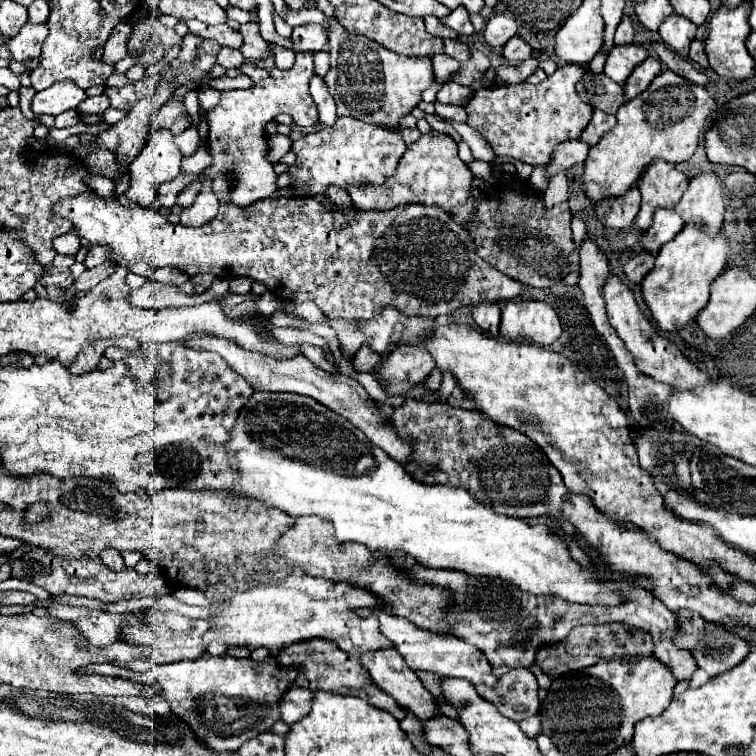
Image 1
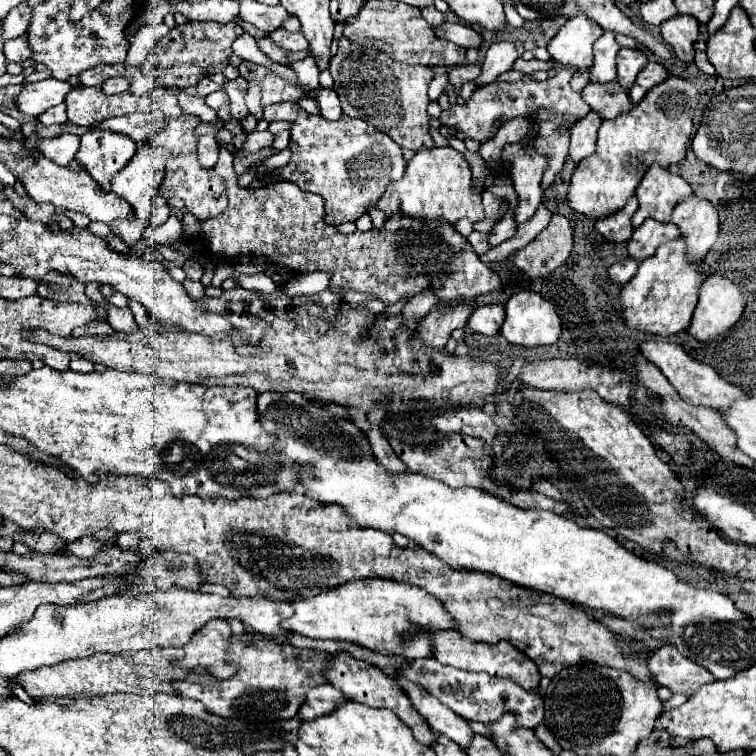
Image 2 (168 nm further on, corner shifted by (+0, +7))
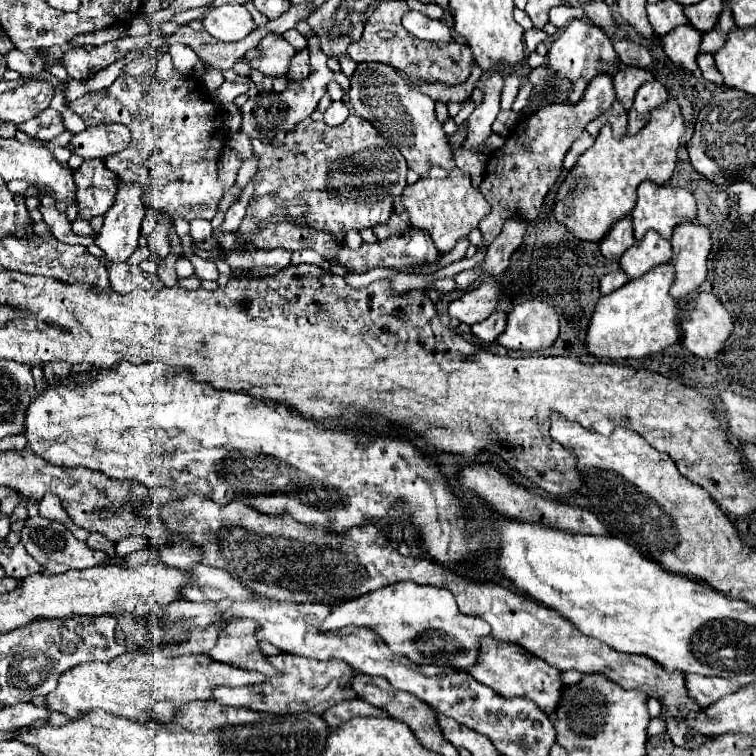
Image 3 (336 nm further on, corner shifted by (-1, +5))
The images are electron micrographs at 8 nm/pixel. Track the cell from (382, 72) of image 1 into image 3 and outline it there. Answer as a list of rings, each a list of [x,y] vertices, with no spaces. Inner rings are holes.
[[[358,63],[356,71],[348,79],[350,89],[346,95],[354,113],[370,121],[384,139],[398,147],[410,169],[424,177],[430,165],[440,165],[444,169],[454,167],[452,147],[442,131],[442,123],[436,119],[434,101],[428,95],[422,95],[418,85],[404,79],[394,67],[384,63]]]

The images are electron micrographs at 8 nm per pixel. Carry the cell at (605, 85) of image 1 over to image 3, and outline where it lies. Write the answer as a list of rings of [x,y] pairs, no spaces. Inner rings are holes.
[[[614,101],[612,107],[606,109],[602,115],[598,115],[596,119],[592,119],[586,129],[588,129],[590,135],[596,137],[598,131],[600,131],[604,125],[612,125],[614,135],[620,137],[620,135],[624,135],[624,131],[626,131],[626,123],[628,123],[628,119],[626,119],[626,109],[624,109],[624,105],[622,105],[620,101]]]

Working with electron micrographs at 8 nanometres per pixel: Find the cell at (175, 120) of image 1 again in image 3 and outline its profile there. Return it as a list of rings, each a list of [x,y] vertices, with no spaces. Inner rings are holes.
[[[104,123],[98,127],[88,127],[82,133],[76,133],[70,141],[72,153],[78,153],[84,159],[108,157],[128,147],[130,129],[122,123]]]

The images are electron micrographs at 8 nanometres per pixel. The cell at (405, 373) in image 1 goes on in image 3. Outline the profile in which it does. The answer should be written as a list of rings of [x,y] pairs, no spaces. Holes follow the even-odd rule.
[[[488,279],[486,283],[482,283],[482,287],[476,287],[464,293],[460,299],[452,301],[448,305],[448,315],[452,319],[458,319],[460,323],[474,325],[486,319],[496,309],[498,297],[500,297],[500,283]]]

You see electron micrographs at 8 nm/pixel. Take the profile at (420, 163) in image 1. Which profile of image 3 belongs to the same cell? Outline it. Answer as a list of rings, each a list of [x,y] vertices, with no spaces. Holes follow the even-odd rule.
[[[430,167],[430,173],[412,185],[406,185],[404,193],[394,199],[394,211],[382,225],[372,227],[378,239],[386,239],[394,233],[402,233],[410,227],[420,227],[432,235],[432,241],[440,253],[448,253],[460,237],[466,237],[488,215],[490,207],[482,193],[472,187],[468,173],[454,167],[446,171],[442,167]]]

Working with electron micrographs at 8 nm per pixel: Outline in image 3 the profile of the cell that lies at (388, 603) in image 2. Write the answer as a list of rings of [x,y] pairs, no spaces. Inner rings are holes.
[[[394,583],[380,587],[356,599],[332,605],[330,615],[324,619],[320,631],[342,629],[346,625],[360,625],[376,631],[392,653],[406,655],[418,665],[448,665],[448,667],[470,667],[478,655],[480,637],[490,635],[490,625],[472,615],[458,611],[454,595],[448,589],[418,583]]]

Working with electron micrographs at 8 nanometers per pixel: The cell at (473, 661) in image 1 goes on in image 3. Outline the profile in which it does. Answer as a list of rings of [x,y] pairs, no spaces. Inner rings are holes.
[[[492,637],[480,639],[480,651],[478,659],[472,667],[464,669],[468,675],[476,677],[480,683],[492,687],[498,695],[504,697],[528,697],[532,699],[544,713],[550,713],[556,709],[556,703],[560,699],[560,687],[564,683],[560,681],[560,671],[544,663],[542,659],[530,655],[522,647],[514,643],[496,643]]]

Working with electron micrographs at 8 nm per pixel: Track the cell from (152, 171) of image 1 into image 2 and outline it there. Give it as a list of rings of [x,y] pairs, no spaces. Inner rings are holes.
[[[143,145],[135,157],[129,161],[127,167],[123,167],[113,179],[111,179],[111,191],[119,197],[123,197],[131,209],[135,209],[135,217],[131,221],[115,221],[115,225],[111,225],[111,231],[123,239],[123,243],[133,245],[135,241],[139,241],[143,229],[149,225],[149,217],[151,217],[151,199],[157,193],[163,177],[165,177],[165,161],[171,157],[171,153],[167,153],[165,149],[159,147],[151,147],[151,145]]]

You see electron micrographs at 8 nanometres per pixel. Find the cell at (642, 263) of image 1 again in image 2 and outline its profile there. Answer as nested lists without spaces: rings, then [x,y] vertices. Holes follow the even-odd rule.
[[[629,257],[629,259],[621,261],[621,263],[611,265],[611,267],[609,267],[609,277],[611,277],[613,283],[625,285],[625,283],[631,281],[631,277],[637,273],[637,267],[639,267],[639,263]]]

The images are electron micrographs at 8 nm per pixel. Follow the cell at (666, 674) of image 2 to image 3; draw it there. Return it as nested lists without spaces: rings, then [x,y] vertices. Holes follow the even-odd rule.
[[[686,673],[686,691],[690,699],[696,699],[700,707],[706,707],[714,703],[716,699],[736,691],[738,685],[732,683],[730,679],[720,679],[720,677],[702,677],[694,673]]]

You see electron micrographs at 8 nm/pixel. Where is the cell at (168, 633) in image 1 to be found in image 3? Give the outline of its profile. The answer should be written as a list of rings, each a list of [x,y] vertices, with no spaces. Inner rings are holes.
[[[252,619],[228,621],[208,655],[220,663],[258,671],[271,678],[277,671],[265,660],[266,654],[260,651],[254,631],[256,623]]]

